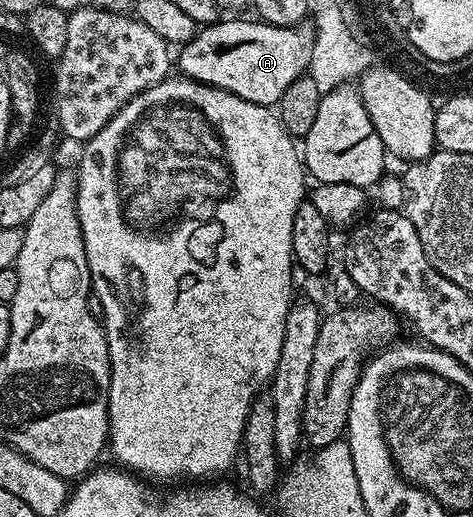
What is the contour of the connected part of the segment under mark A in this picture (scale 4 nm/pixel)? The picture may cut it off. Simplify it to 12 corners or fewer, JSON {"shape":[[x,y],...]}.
{"shape":[[219,19],[177,72],[277,106],[307,72],[314,30]]}

